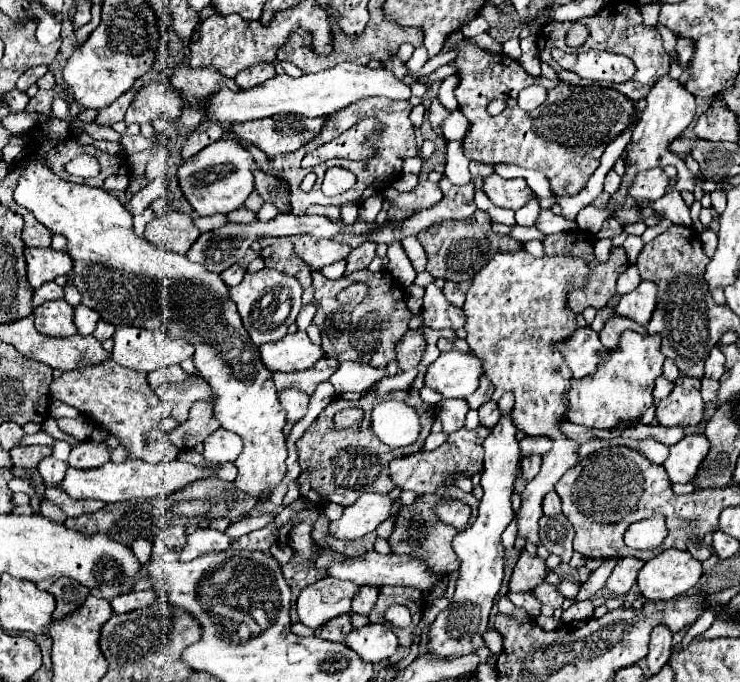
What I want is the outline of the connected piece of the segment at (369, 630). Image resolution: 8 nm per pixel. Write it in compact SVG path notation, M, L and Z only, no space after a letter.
M364 625L360 629L352 629L344 643L356 651L364 661L378 663L392 657L398 649L398 639L392 633L390 625Z

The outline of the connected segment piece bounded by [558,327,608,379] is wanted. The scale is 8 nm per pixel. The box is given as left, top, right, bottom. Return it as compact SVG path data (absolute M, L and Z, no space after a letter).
M580 327L570 341L562 343L558 347L562 351L562 357L566 359L568 367L572 369L576 379L582 379L586 375L592 375L596 367L602 363L602 355L608 351L600 339L598 333L590 327Z

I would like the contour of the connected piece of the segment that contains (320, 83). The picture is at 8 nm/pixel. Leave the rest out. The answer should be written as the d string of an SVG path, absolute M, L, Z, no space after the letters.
M338 63L332 69L302 75L300 79L292 79L288 75L276 75L266 83L250 89L250 91L230 91L222 89L218 95L212 95L210 103L206 105L206 115L222 121L222 123L244 123L252 119L272 117L276 113L298 113L304 117L320 117L332 115L356 103L364 97L386 97L386 99L410 99L410 87L398 79L388 69L368 69L366 65L358 63Z

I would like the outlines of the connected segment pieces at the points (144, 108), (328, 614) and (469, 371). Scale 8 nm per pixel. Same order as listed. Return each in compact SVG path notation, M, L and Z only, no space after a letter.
M158 81L142 87L134 97L134 103L126 111L124 121L130 124L143 124L154 121L156 117L176 119L182 113L182 95L178 91L166 91Z
M326 577L312 583L300 593L296 601L300 623L310 629L318 629L322 623L328 623L338 615L350 613L350 603L358 589L360 585L334 577Z
M448 351L440 353L440 357L428 365L426 385L442 393L442 397L464 399L476 391L482 375L482 359L476 353L466 355L460 351Z

